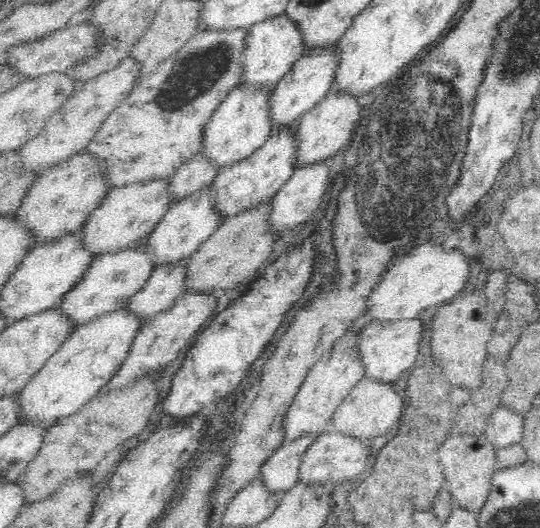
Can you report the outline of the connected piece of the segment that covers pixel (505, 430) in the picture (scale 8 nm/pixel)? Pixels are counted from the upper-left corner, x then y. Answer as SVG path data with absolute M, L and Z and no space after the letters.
M499 405L499 407L495 407L495 411L487 419L485 435L495 447L517 443L524 430L523 423L524 417Z

